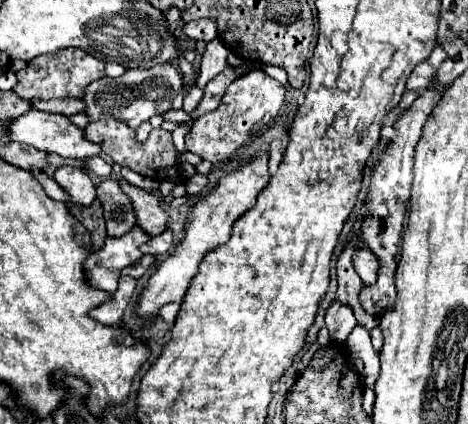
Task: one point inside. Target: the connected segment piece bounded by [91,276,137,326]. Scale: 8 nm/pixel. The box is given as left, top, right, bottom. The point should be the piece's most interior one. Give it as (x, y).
(111, 312)

